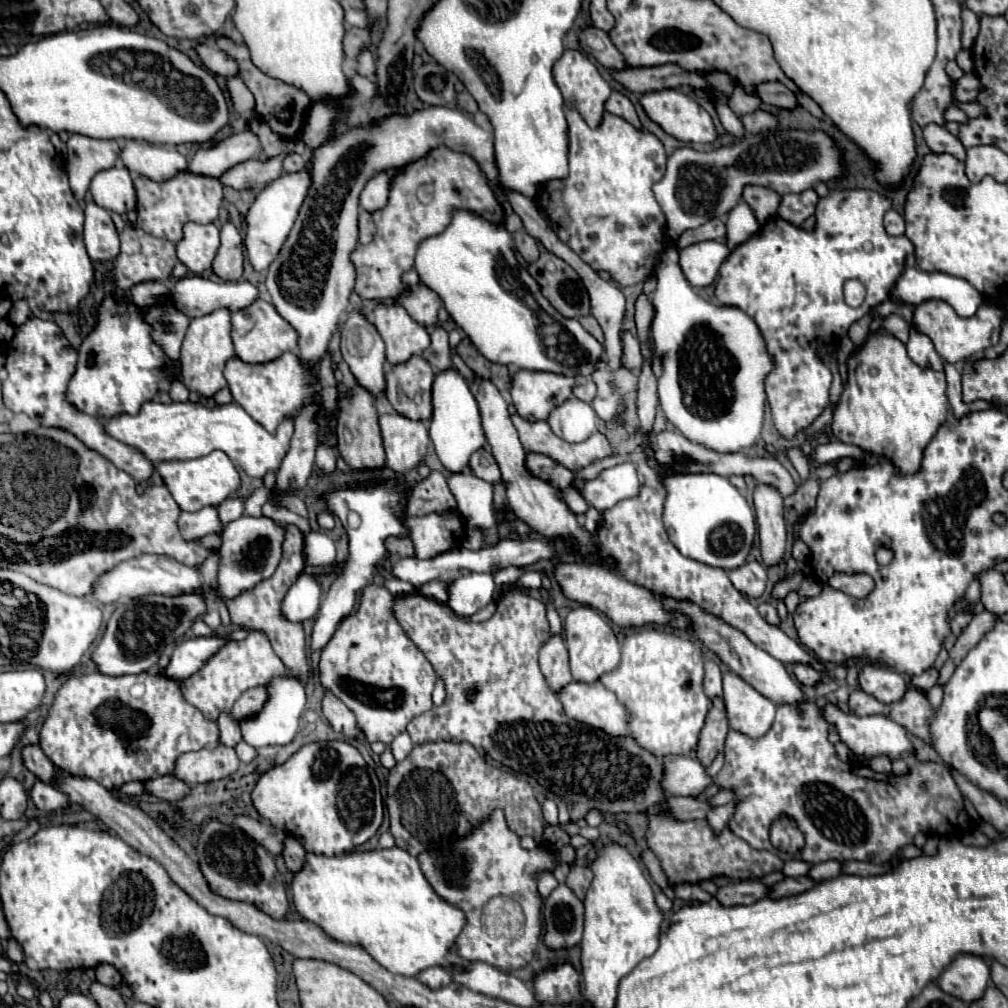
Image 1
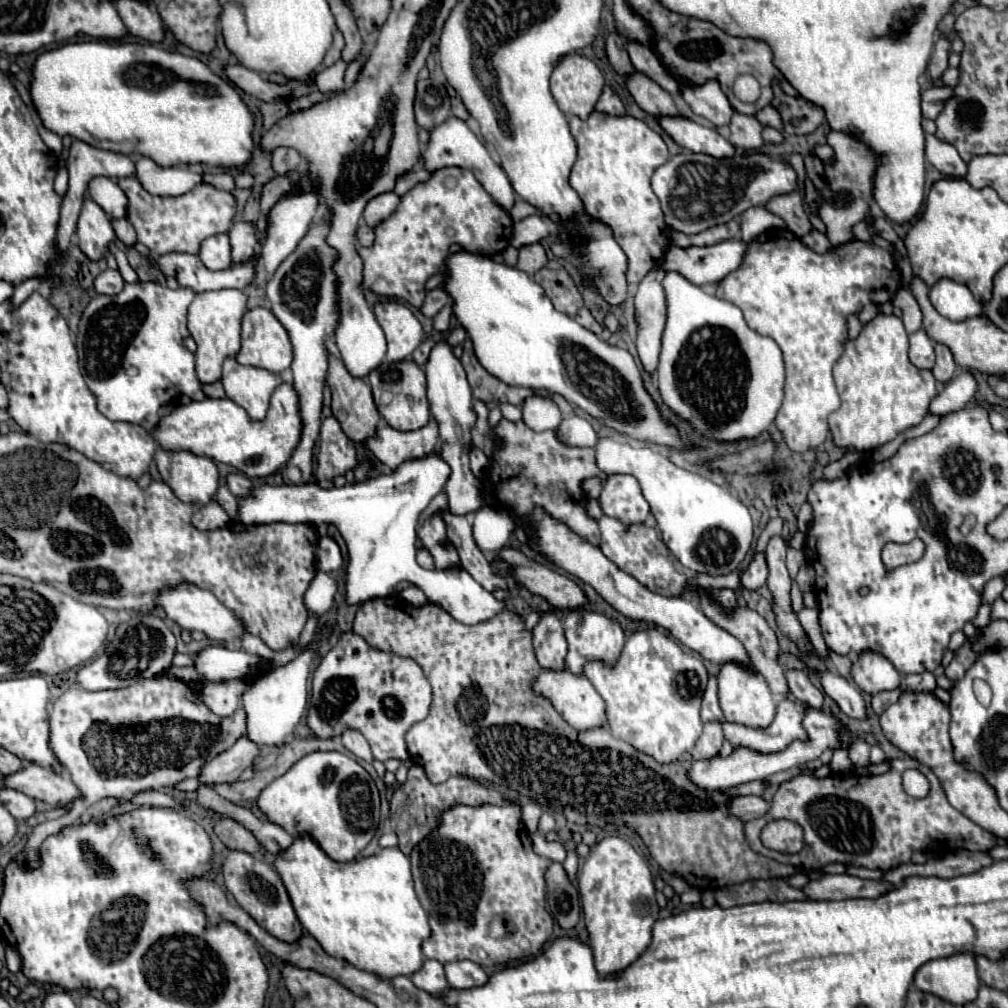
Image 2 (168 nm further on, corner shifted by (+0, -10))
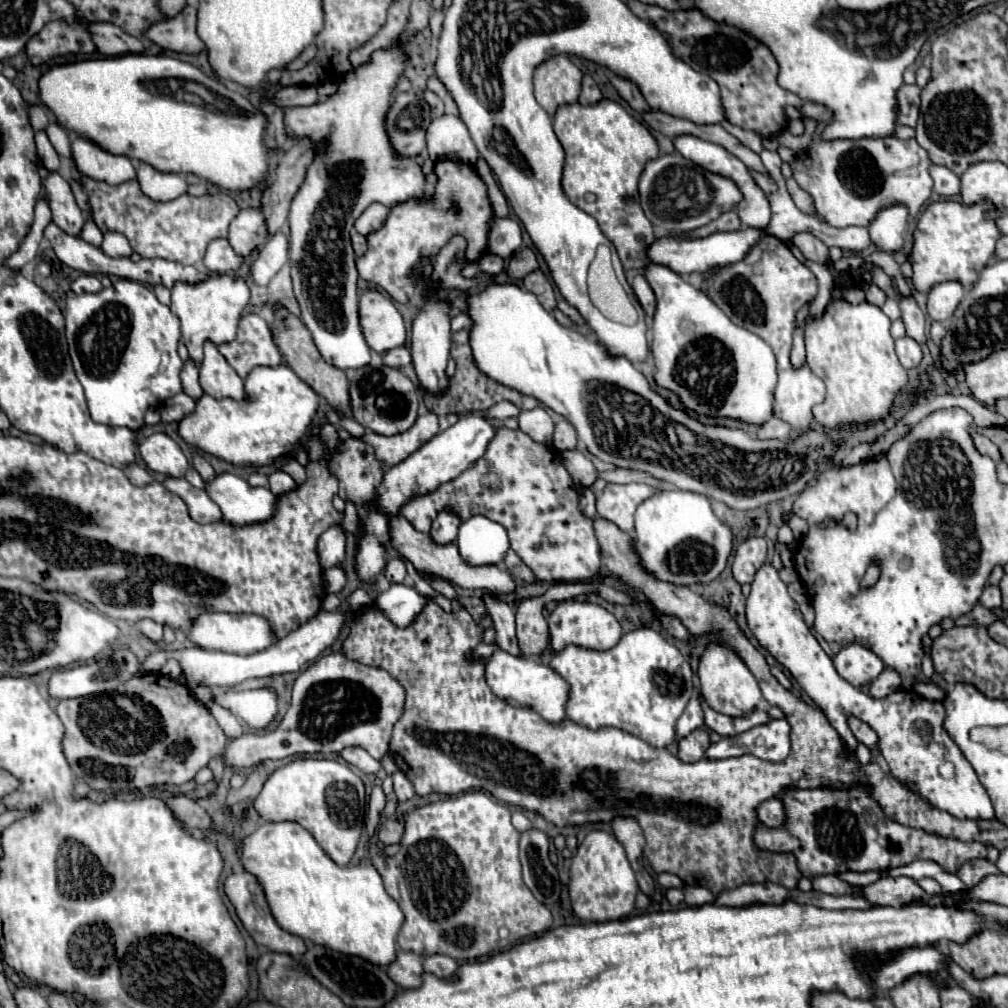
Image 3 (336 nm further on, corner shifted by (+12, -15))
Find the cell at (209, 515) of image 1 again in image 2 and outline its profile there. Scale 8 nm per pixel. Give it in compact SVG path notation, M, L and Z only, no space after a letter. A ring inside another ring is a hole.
M209 501L207 505L197 507L197 511L193 515L193 525L197 529L221 529L229 521L231 519L229 519L227 511L217 501Z

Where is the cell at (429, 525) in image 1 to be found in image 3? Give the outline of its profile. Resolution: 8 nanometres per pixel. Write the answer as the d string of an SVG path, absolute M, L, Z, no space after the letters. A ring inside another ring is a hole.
M499 430L481 460L435 492L409 500L401 514L415 530L427 534L437 512L445 506L455 506L459 514L483 514L499 522L509 534L511 548L539 580L581 582L591 580L601 568L593 520L579 512L577 484L565 470L559 452L537 444L521 430Z

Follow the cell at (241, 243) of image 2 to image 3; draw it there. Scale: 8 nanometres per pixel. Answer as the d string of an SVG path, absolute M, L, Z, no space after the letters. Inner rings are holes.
M255 208L255 210L241 210L233 218L227 240L239 256L247 256L253 248L265 244L265 236L267 236L267 228L263 216L259 208Z

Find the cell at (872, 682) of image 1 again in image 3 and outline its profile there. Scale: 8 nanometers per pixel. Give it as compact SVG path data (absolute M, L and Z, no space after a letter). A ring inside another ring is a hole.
M849 644L845 646L835 658L833 658L837 674L853 684L855 688L871 684L883 670L885 664L879 656L875 656L871 650L863 648L861 644Z

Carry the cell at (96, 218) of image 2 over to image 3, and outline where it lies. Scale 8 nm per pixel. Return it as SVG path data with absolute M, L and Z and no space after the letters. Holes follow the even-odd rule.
M51 172L45 180L45 196L49 198L49 206L53 212L53 222L71 236L79 236L85 224L83 212L75 202L71 186L57 172Z

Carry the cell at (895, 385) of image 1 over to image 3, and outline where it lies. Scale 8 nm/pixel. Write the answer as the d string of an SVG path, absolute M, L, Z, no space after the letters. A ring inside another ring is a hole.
M845 300L829 304L823 318L807 320L807 364L827 386L825 402L813 408L813 416L823 428L837 430L853 424L869 426L891 414L897 394L909 382L909 374L897 360L889 326L891 320L881 308L869 302L851 306Z

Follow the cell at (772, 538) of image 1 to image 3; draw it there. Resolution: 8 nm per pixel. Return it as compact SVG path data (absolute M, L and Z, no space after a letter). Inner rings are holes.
M763 564L751 584L751 594L747 598L747 624L759 644L781 662L799 686L817 702L825 712L831 726L841 736L846 752L855 752L858 741L847 726L847 714L853 714L867 722L879 736L879 750L889 764L889 772L901 782L915 784L917 792L927 798L935 808L949 812L959 820L993 820L993 804L981 786L975 770L965 760L961 750L943 730L945 708L941 702L931 702L921 698L913 690L897 690L881 700L853 688L845 682L831 658L823 652L811 630L805 626L799 606L787 594L787 586L781 582L777 570L771 564ZM951 762L955 766L953 780L945 780L939 774L939 766Z

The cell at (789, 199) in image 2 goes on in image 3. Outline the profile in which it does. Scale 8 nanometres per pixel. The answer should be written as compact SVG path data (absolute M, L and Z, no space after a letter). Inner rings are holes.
M801 232L797 236L791 238L791 242L803 252L805 258L821 262L821 264L829 264L829 254L827 254L827 246L813 234L809 232Z

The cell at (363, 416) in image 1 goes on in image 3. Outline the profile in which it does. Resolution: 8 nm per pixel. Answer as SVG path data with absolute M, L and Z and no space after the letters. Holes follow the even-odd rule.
M275 306L275 344L279 346L281 354L287 358L289 366L293 372L297 372L297 376L301 380L305 380L305 384L309 384L317 394L321 394L329 406L333 406L341 416L347 416L351 414L351 408L349 408L349 382L347 382L347 376L343 370L327 364L317 346L313 344L313 338L311 338L311 332L305 328L305 324L293 316L287 308L283 306Z

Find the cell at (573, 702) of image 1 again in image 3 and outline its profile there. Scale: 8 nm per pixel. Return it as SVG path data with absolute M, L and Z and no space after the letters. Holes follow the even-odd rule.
M495 650L485 668L485 678L489 688L505 702L513 706L533 708L545 722L561 724L567 720L565 704L569 700L569 684L567 680L557 674L549 664L541 662L539 658L525 658L525 656L509 656L505 650Z

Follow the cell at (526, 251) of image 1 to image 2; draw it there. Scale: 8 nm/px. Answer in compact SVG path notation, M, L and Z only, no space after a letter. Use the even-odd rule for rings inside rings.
M533 243L529 247L521 247L519 249L517 269L525 271L529 277L533 277L545 263L547 263L547 253L545 253L541 243Z

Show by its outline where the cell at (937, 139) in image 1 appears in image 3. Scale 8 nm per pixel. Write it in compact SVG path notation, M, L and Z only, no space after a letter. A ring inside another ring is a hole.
M931 164L929 174L931 174L933 182L935 182L933 190L935 190L939 196L949 198L949 196L953 196L953 194L959 194L959 186L961 186L961 184L959 184L959 176L957 176L955 172L951 172L949 168L939 166L939 164Z

